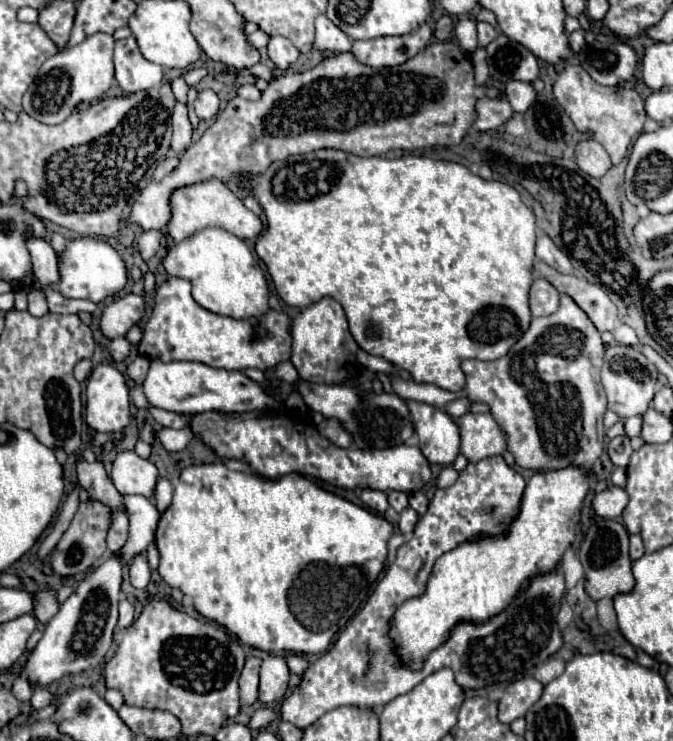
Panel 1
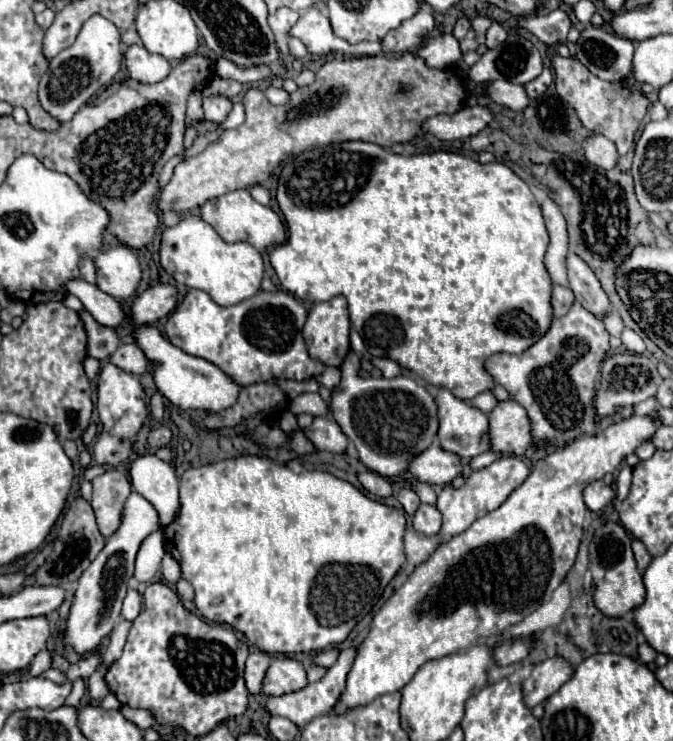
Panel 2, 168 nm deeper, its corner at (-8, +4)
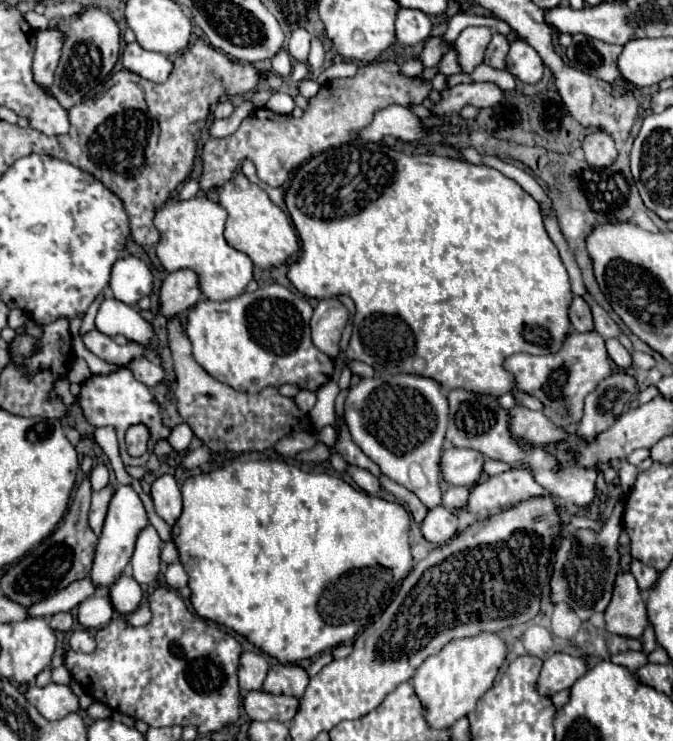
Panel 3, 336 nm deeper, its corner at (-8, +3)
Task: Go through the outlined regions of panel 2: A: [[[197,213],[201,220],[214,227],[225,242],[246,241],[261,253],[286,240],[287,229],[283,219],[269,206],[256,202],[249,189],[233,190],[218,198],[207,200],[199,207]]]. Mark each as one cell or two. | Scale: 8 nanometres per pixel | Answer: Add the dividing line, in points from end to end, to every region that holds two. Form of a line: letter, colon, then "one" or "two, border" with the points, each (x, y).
A: one

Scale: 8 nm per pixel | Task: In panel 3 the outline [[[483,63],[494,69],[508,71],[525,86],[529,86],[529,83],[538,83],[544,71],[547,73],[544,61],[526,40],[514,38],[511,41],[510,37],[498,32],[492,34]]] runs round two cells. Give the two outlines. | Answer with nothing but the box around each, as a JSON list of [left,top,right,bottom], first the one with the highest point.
[[483,32,510,70],[506,39,547,86]]

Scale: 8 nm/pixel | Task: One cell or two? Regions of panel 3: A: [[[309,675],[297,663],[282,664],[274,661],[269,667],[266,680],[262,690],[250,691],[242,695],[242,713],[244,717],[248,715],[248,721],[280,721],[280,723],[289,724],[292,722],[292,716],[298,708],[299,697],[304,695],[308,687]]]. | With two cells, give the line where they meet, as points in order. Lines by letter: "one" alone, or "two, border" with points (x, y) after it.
A: two, border (262, 690), (274, 694), (287, 694), (298, 698)

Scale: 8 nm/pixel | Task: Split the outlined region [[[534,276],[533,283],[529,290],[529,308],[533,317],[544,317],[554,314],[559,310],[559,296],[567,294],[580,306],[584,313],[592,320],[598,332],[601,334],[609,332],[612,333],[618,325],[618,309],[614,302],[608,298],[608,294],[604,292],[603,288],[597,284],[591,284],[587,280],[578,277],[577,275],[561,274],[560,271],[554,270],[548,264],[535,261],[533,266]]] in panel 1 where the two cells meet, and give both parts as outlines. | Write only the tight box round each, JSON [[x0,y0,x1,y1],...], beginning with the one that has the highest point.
[[534,261,618,334],[529,276,559,317]]

